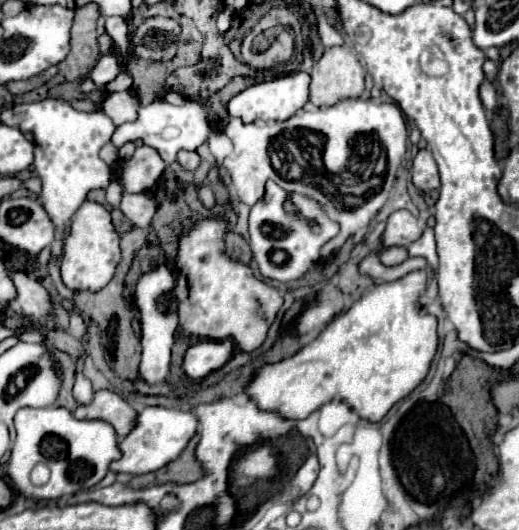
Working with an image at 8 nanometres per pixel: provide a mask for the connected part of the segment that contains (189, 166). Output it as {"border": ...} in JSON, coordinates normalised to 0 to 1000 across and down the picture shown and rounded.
{"border":[[[353,283],[353,287],[345,287],[341,306],[345,306],[356,321],[376,321],[376,317],[383,313],[383,291],[380,291],[380,287],[360,287],[360,283]]]}

